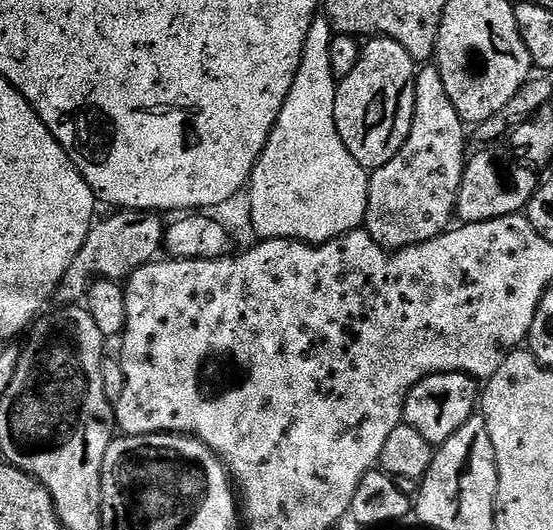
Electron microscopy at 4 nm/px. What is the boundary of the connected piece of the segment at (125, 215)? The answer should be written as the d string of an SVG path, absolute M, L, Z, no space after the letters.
M119 210L111 215L115 216L109 217L108 220L100 219L92 227L77 258L73 258L69 270L63 275L57 289L60 305L78 305L96 280L126 281L142 264L149 264L160 255L165 244L165 224L164 221L159 221L162 219L158 215L126 210Z

